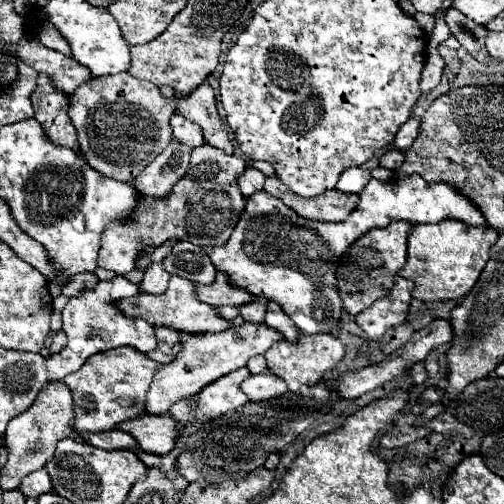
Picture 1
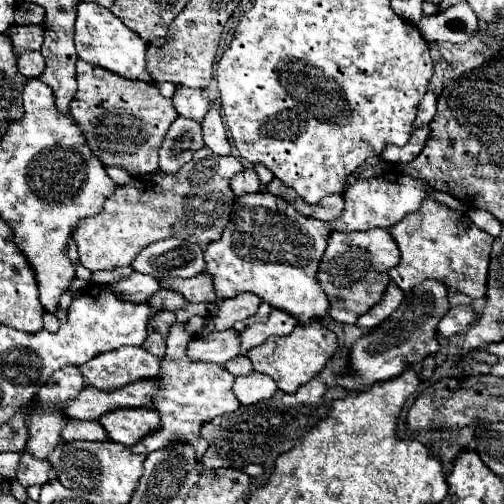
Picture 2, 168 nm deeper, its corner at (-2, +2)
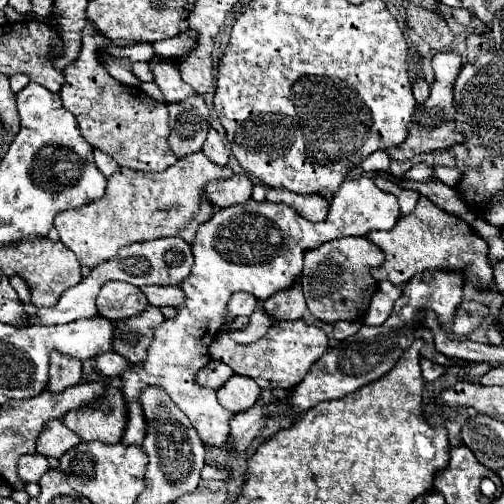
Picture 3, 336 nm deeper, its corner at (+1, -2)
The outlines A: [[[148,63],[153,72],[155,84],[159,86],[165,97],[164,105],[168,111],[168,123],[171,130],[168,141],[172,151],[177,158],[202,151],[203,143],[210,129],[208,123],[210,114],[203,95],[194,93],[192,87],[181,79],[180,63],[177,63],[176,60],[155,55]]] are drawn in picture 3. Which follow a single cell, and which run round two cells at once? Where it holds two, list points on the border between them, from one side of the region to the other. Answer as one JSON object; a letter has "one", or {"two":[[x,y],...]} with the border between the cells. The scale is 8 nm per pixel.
{"A":{"two":[[194,93],[179,101],[165,101]]}}

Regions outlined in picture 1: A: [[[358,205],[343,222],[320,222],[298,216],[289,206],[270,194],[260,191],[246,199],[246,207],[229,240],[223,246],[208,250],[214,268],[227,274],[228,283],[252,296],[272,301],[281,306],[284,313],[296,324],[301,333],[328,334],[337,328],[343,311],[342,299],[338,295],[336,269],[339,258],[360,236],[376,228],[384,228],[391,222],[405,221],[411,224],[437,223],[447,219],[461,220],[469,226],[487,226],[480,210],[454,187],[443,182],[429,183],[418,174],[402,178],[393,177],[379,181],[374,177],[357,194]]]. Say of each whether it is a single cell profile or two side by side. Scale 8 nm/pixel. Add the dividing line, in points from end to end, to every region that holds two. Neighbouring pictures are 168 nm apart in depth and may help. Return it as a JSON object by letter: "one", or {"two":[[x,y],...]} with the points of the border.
{"A":"one"}

